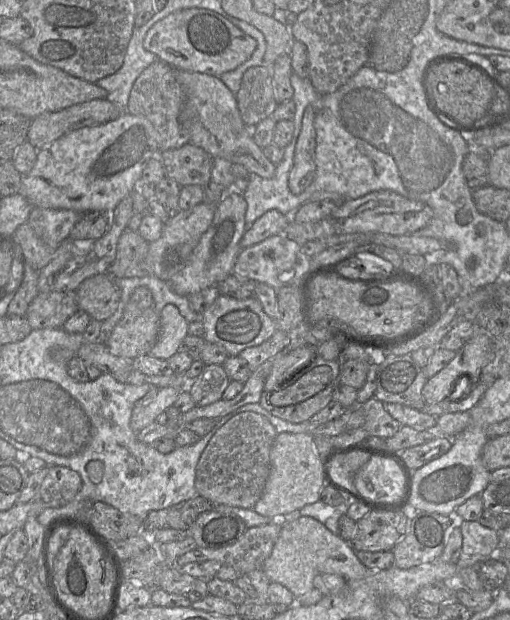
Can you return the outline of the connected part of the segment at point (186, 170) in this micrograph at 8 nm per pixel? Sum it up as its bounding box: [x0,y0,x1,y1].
[159,142,214,187]

